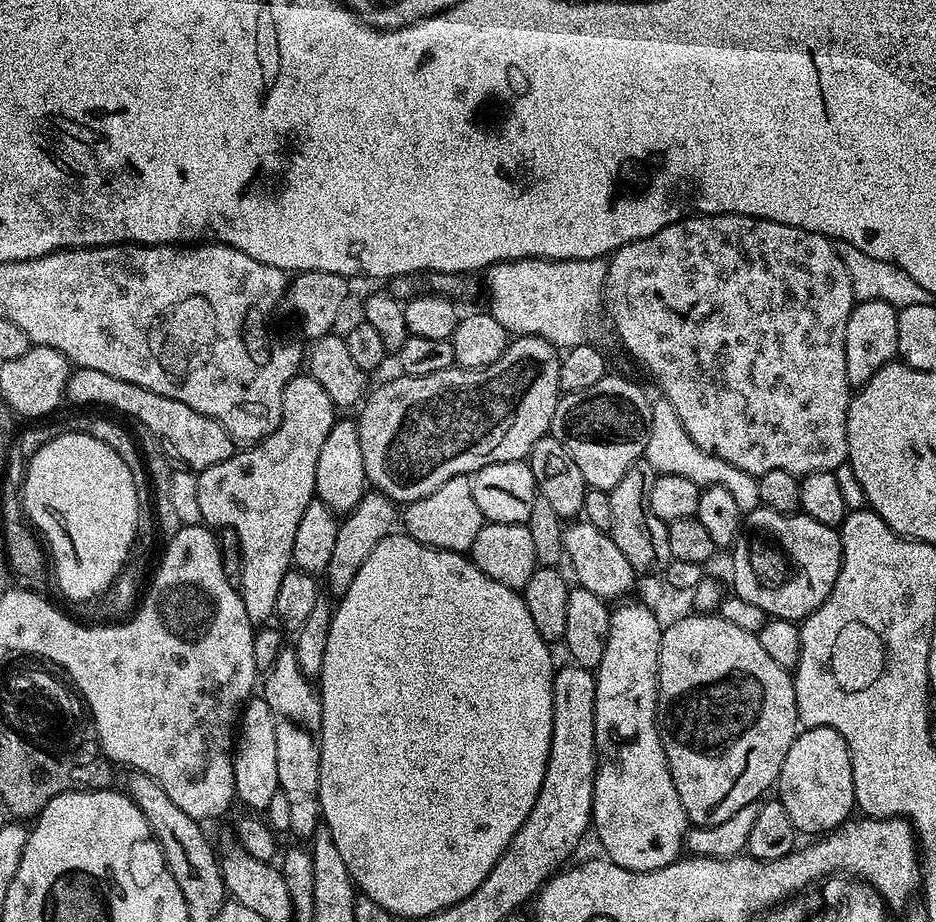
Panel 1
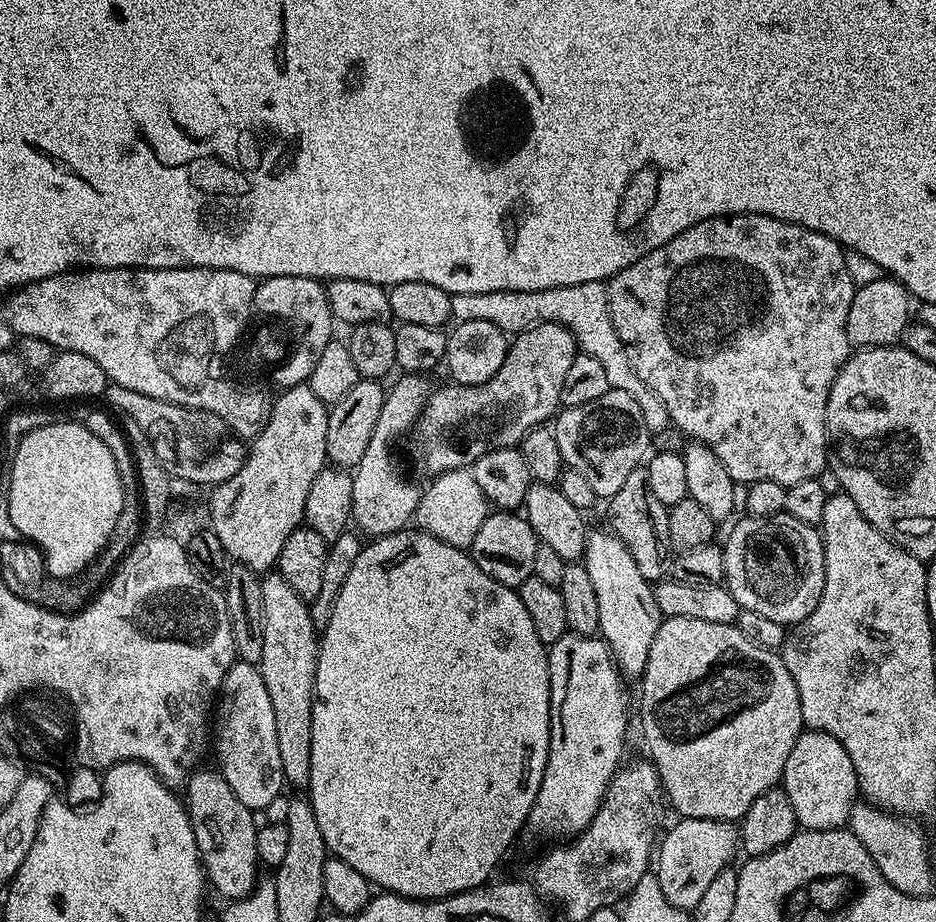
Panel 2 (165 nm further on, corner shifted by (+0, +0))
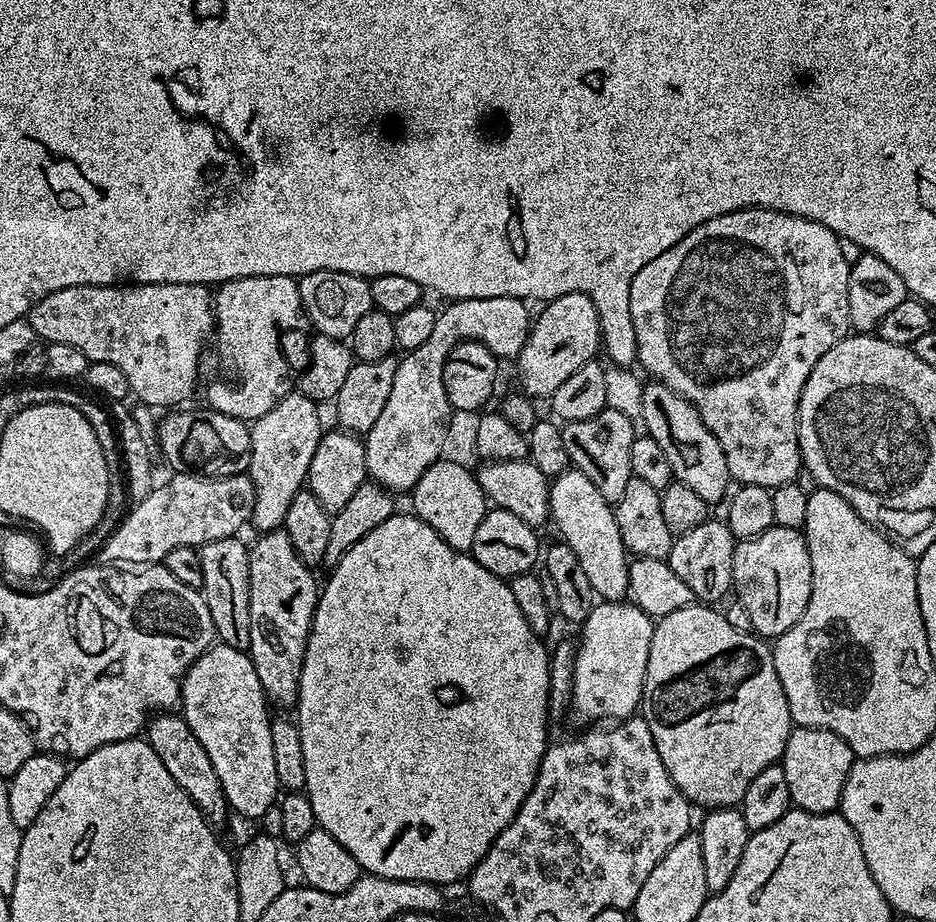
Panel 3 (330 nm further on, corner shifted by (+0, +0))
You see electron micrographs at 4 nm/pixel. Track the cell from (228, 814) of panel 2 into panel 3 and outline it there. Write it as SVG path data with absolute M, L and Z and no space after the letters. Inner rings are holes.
M168 710L153 715L146 725L146 739L154 754L162 758L162 766L170 770L170 778L174 778L174 782L178 782L178 786L182 786L186 794L190 794L194 806L202 810L205 818L213 825L220 826L230 816L228 799L222 790L222 782L218 782L218 773L210 763L210 757L206 755L206 750L202 750L202 742L194 738L194 730L190 730L183 715L173 714Z

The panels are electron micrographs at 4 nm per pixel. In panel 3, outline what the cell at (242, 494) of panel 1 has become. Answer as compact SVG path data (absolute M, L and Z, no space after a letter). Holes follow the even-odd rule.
M288 390L273 408L251 425L252 453L247 475L252 477L256 493L250 524L260 528L256 530L261 533L277 531L283 525L294 494L305 487L310 462L322 435L320 412L316 408L319 408L317 401L303 396L299 390Z

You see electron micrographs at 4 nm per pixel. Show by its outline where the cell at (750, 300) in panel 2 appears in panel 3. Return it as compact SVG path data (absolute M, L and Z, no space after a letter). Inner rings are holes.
M743 208L718 218L702 222L686 238L682 238L666 254L658 254L654 262L646 262L634 282L630 282L630 318L634 322L636 358L639 367L649 372L653 381L666 385L682 398L686 398L698 410L702 422L718 438L718 446L726 454L728 475L737 485L753 484L769 490L790 484L802 470L800 443L798 442L798 418L800 417L800 395L810 370L818 366L818 358L830 350L845 336L849 335L848 323L848 269L846 258L842 258L840 237L835 236L826 226L808 220L804 216L791 216L785 212L775 212L769 208Z

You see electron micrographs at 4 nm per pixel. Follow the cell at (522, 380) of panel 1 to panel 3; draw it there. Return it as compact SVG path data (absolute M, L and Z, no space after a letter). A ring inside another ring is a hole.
M564 292L558 298L543 305L540 317L531 321L528 337L520 355L515 357L516 372L520 375L519 387L525 396L550 398L574 370L586 366L586 362L597 359L596 351L602 344L600 315L594 302L581 292Z

